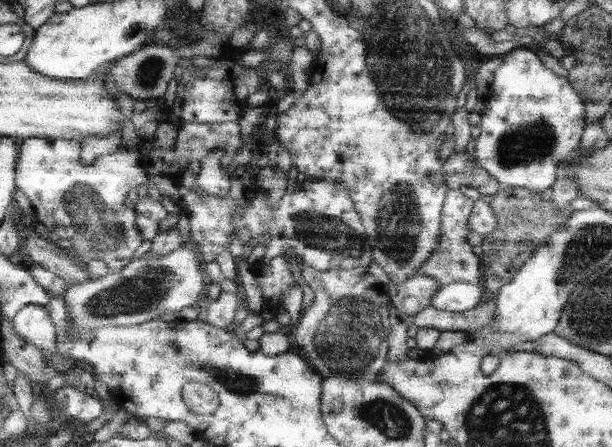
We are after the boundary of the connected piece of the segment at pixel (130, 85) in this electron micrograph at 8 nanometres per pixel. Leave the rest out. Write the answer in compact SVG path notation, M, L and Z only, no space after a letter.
M148 43L139 50L134 50L126 58L120 58L109 66L107 76L114 81L114 85L122 91L131 95L139 101L148 99L161 99L167 90L169 81L174 76L175 67L177 67L180 56L172 47L157 46L154 43Z

